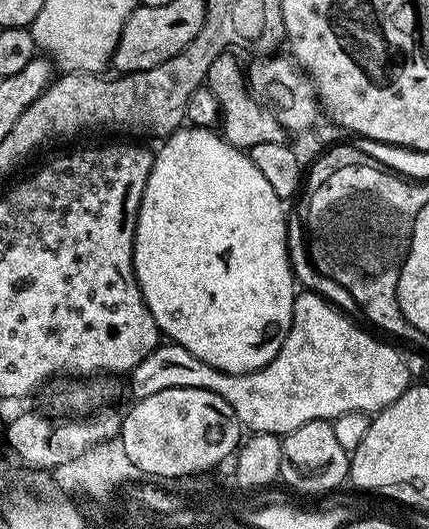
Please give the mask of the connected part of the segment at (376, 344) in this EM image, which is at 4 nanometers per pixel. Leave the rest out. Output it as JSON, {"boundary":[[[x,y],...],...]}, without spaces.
{"boundary":[[[302,290],[293,306],[291,329],[279,353],[275,353],[275,357],[263,369],[242,375],[227,373],[207,365],[207,361],[199,361],[195,353],[187,353],[187,349],[183,349],[178,343],[165,341],[154,351],[147,353],[147,357],[143,357],[143,361],[139,361],[139,365],[135,365],[132,371],[128,372],[129,391],[133,394],[132,398],[138,400],[151,397],[151,393],[159,393],[163,389],[207,389],[223,397],[223,401],[231,405],[231,413],[235,413],[242,428],[253,433],[284,437],[287,433],[299,429],[299,425],[307,425],[307,421],[312,419],[332,421],[353,417],[358,413],[376,413],[399,401],[399,397],[411,385],[404,354],[400,350],[397,352],[391,344],[384,343],[389,341],[373,335],[368,335],[363,328],[356,327],[347,316],[340,315],[327,300]]]}

